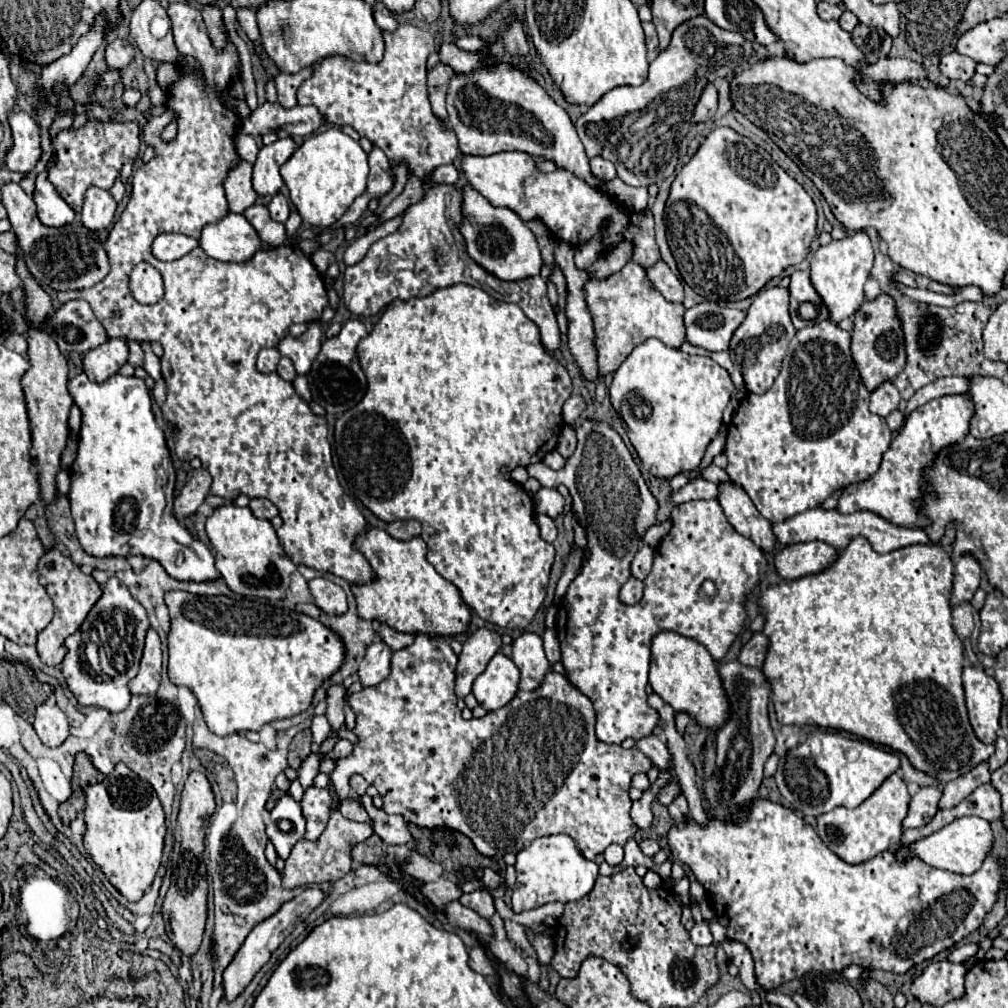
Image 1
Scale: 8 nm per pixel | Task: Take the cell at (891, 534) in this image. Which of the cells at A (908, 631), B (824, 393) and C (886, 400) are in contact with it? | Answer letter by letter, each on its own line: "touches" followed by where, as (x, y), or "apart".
A: touches (883, 552)
B: touches (796, 514)
C: apart

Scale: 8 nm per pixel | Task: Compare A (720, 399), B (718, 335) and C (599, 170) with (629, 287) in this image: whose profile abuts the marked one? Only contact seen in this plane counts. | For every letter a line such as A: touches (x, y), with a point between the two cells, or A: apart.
A: touches (639, 344)
B: touches (684, 324)
C: apart

